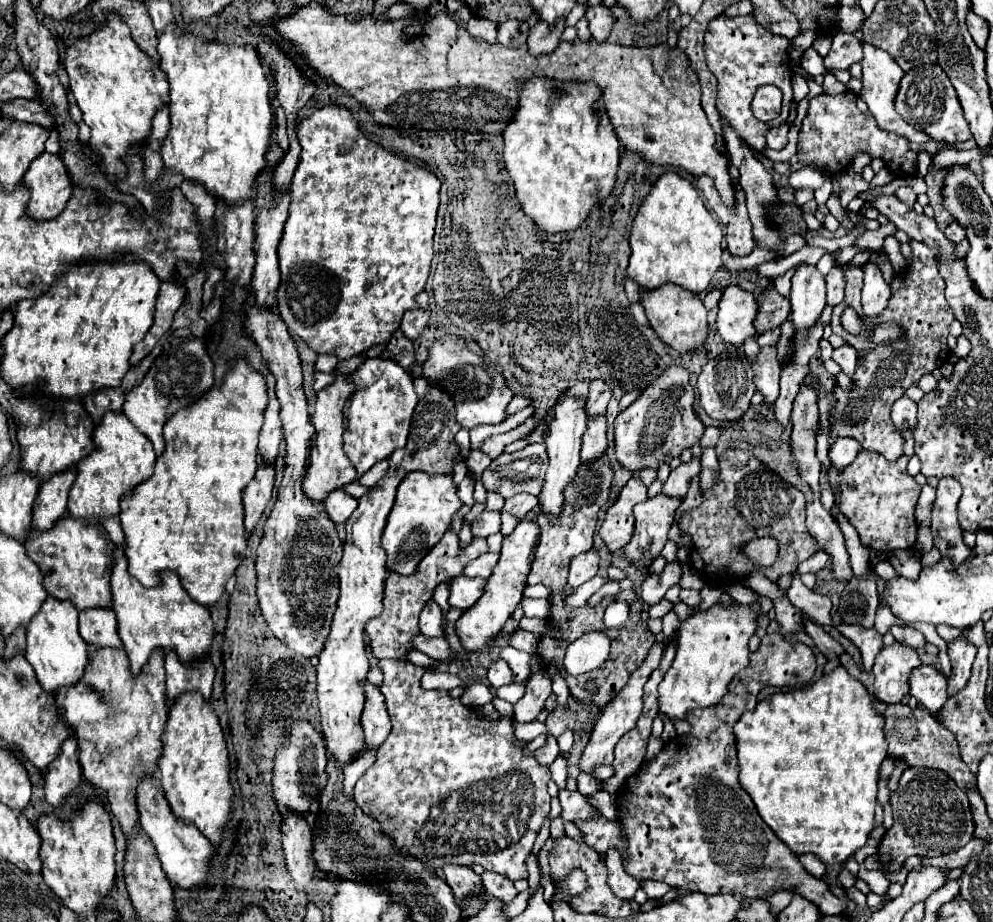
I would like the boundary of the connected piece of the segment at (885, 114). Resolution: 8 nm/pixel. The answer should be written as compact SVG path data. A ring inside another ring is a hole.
M863 44L863 60L861 60L861 66L863 66L863 90L861 90L861 98L867 102L869 106L869 112L873 114L877 126L881 130L887 130L887 132L895 132L897 136L903 136L907 138L909 142L929 142L927 136L923 136L923 132L917 132L913 126L909 126L895 110L895 94L899 90L899 82L901 78L905 76L905 72L899 68L899 64L895 60L891 60L891 56L887 52L881 52L879 48L873 48L871 44Z

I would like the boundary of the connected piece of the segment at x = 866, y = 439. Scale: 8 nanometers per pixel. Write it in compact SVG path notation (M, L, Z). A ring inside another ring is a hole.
M911 242L913 248L913 260L911 264L899 272L891 282L891 298L887 310L873 318L874 322L899 322L905 328L907 340L897 342L895 346L889 344L887 348L873 348L869 340L859 336L849 336L841 328L841 314L847 306L855 308L857 314L861 314L861 299L859 292L863 286L863 270L858 266L841 264L845 270L845 300L833 308L831 328L837 336L841 336L847 344L851 344L857 354L857 372L853 374L853 388L841 390L841 386L833 388L833 412L831 412L831 430L829 430L829 448L837 438L855 438L863 450L879 452L887 460L897 460L903 456L903 436L893 426L889 412L897 398L905 394L905 390L911 384L917 384L923 374L931 374L935 368L945 364L949 360L949 348L947 348L947 336L949 336L949 324L955 320L951 306L945 300L945 282L937 270L937 252L923 242Z

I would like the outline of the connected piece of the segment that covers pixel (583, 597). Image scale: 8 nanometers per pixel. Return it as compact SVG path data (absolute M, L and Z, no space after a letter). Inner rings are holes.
M596 575L591 580L579 586L573 594L565 598L565 606L578 608L584 606L588 599L606 583L606 579Z

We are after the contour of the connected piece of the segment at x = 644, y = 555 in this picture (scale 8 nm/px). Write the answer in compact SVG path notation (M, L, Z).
M661 492L653 498L647 498L645 502L635 504L633 508L635 534L623 552L631 562L645 570L645 576L649 576L649 564L661 554L663 546L667 544L667 532L675 522L675 510L679 504L679 498Z

